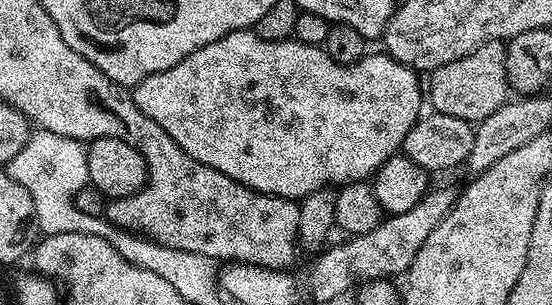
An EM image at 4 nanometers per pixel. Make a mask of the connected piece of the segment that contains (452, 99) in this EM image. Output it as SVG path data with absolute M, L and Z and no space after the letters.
M489 40L466 56L431 71L432 79L426 82L426 98L432 101L431 109L437 114L458 116L458 120L477 124L502 108L510 98L504 47L503 41Z

